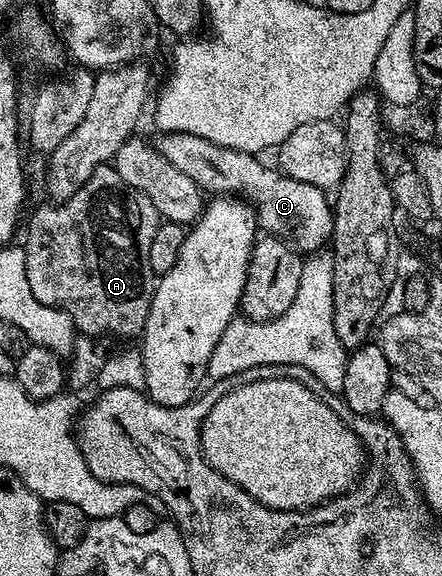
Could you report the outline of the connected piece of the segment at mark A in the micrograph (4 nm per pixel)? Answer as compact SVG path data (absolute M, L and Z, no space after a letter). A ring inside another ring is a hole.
M115 166L94 169L90 181L69 199L48 201L37 206L28 219L28 236L22 240L26 253L26 281L42 305L57 307L72 318L81 336L97 341L132 339L141 334L148 320L158 276L150 267L150 243L161 225L159 213L150 205L150 197L138 193L122 177Z

